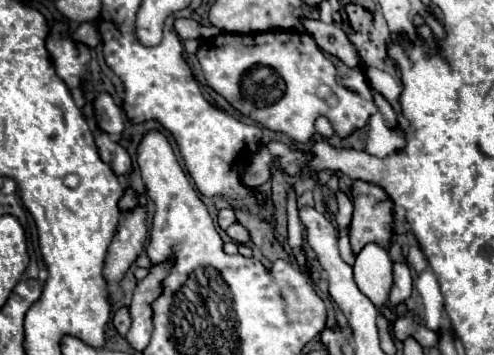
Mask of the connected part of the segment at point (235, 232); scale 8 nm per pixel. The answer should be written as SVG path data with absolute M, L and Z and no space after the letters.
M233 223L225 233L227 233L233 241L237 241L237 243L249 241L249 233L247 233L247 229L245 229L241 223Z

